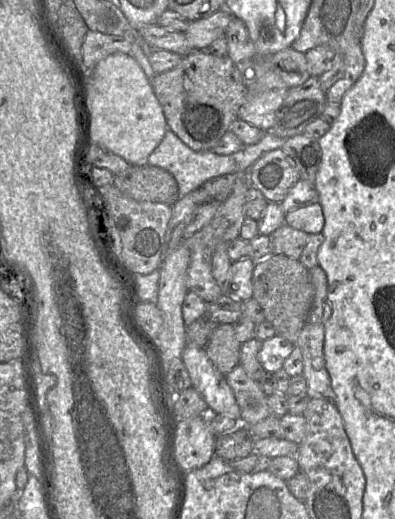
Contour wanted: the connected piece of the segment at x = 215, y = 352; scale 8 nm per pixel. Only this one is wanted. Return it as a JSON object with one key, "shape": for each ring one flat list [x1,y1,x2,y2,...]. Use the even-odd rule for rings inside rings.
{"shape":[[219,324,205,350,217,370,227,375,240,364,241,345,233,324]]}

